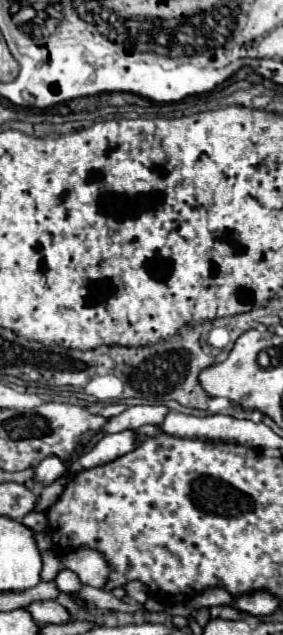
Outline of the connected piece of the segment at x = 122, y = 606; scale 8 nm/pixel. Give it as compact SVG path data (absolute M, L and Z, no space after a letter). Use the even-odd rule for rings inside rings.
M82 586L82 590L76 594L84 600L88 600L90 604L102 608L102 610L114 610L114 612L136 612L136 610L142 610L144 606L142 604L126 604L122 600L118 600L112 592L108 590L98 590L98 588L92 588L92 586Z

